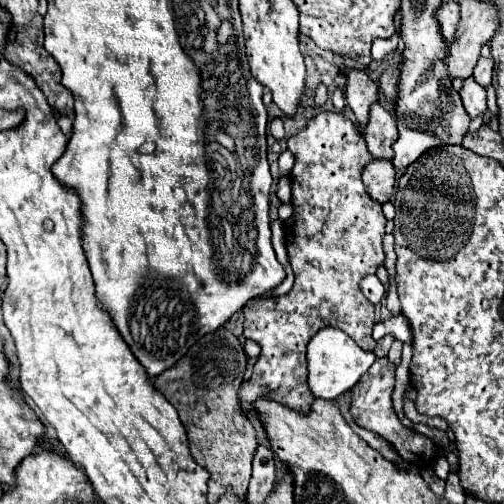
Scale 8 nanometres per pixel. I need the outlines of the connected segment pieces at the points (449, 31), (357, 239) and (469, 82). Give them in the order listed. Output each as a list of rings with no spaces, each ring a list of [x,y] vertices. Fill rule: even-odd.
[[[443,3],[439,7],[439,25],[441,25],[441,31],[443,31],[443,37],[445,41],[455,41],[455,33],[457,33],[457,27],[459,27],[459,5],[457,3]]]
[[[321,111],[313,117],[313,123],[317,125],[307,125],[301,133],[287,139],[287,149],[295,155],[295,167],[291,171],[293,219],[285,221],[283,227],[285,227],[285,247],[287,247],[289,263],[295,273],[295,285],[283,297],[256,297],[249,300],[247,307],[243,309],[245,313],[243,335],[245,339],[259,343],[261,355],[255,363],[251,379],[241,383],[237,397],[243,413],[253,413],[255,417],[259,417],[255,409],[255,401],[259,397],[269,397],[301,415],[307,415],[311,411],[311,403],[315,397],[307,387],[305,349],[309,339],[319,329],[327,325],[335,325],[343,329],[347,335],[351,335],[351,339],[363,351],[375,349],[375,339],[371,337],[375,325],[375,311],[359,289],[359,279],[375,273],[377,267],[381,267],[385,261],[381,239],[385,235],[387,219],[381,211],[381,205],[367,197],[361,183],[361,173],[365,169],[365,163],[371,161],[373,157],[367,153],[361,131],[345,115],[333,111]]]
[[[473,77],[465,79],[463,83],[463,89],[459,91],[461,95],[461,101],[463,101],[463,107],[467,111],[467,115],[471,119],[483,115],[487,111],[487,99],[485,99],[485,89],[481,85],[475,83]]]

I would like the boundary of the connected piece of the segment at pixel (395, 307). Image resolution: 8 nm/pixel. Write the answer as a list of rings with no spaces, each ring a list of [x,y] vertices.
[[[389,279],[388,281],[388,292],[386,294],[386,306],[392,315],[397,315],[400,313],[400,303],[397,293],[397,282],[396,280]]]

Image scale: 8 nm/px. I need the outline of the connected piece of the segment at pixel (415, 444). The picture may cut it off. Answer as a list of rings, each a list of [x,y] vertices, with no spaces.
[[[377,359],[375,361],[375,373],[367,371],[361,381],[355,385],[353,389],[353,403],[351,403],[351,415],[357,421],[359,427],[373,431],[375,435],[387,439],[397,453],[401,455],[401,459],[409,461],[415,467],[431,467],[435,461],[435,443],[411,429],[405,429],[401,425],[401,421],[397,419],[393,407],[391,407],[391,393],[395,387],[395,365],[389,363],[389,359]]]

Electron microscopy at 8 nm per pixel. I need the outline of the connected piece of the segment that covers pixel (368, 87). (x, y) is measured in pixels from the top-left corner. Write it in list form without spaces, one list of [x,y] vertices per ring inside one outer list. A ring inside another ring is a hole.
[[[351,69],[351,71],[345,71],[345,75],[347,75],[347,87],[345,87],[347,103],[353,109],[361,129],[365,129],[369,119],[369,109],[373,103],[379,101],[379,87],[365,71]]]

